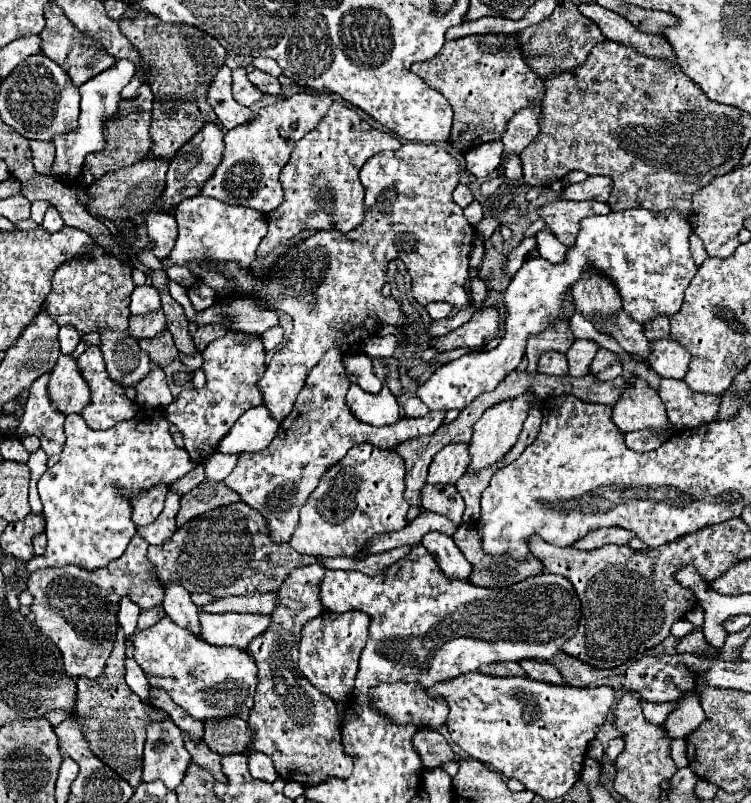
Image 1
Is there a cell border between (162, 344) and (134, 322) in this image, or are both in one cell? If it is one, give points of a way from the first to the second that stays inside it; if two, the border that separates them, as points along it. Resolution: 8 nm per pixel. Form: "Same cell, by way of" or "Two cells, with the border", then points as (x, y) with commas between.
Two cells, with the border (139, 341), (142, 341), (146, 338), (153, 338), (155, 335), (158, 336), (158, 334), (165, 332), (167, 329)

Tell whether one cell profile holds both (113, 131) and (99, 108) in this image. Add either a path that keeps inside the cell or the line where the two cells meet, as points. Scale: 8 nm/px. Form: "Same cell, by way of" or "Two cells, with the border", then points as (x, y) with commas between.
Two cells, with the border (83, 167), (84, 158), (88, 154), (105, 149), (106, 143), (102, 134), (102, 128), (106, 120), (116, 115), (119, 101), (122, 98)

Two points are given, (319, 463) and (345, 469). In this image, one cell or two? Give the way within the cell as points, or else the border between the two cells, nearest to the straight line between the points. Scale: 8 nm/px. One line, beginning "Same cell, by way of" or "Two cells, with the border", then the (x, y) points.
Two cells, with the border (300, 514), (302, 506), (307, 504), (310, 494), (315, 492), (326, 470), (340, 462), (354, 446), (370, 443), (381, 449), (394, 449)

